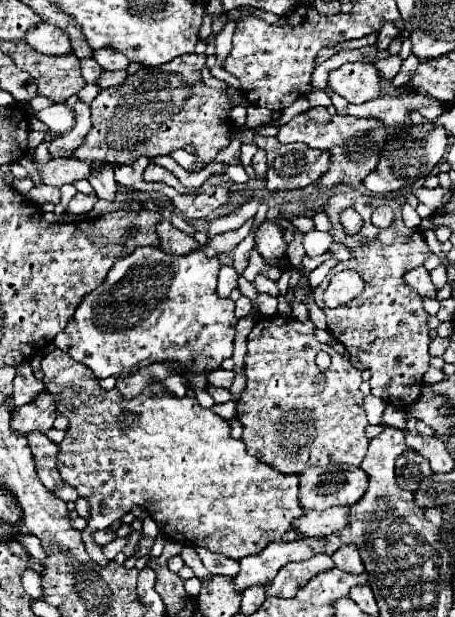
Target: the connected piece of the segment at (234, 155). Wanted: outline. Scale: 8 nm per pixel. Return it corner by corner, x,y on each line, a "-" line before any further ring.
232,141
227,148
224,148
223,150
219,151
214,161
225,164
241,165
241,145
242,143
240,141

